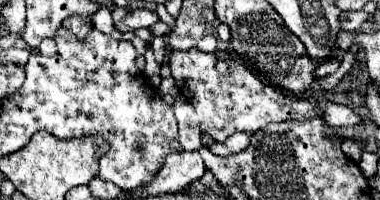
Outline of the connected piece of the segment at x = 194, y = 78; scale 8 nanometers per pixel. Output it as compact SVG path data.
M189 48L185 52L177 50L171 54L171 76L175 78L181 94L187 98L187 102L193 104L199 126L205 134L209 134L213 140L223 142L227 136L235 132L247 132L255 134L261 126L269 122L283 122L283 120L307 120L313 116L323 118L333 128L343 126L355 126L361 122L361 118L343 104L333 104L325 100L321 94L311 98L293 98L283 92L279 92L275 86L263 84L255 72L247 70L245 66L237 64L231 56L225 58L229 64L229 74L223 76L217 72L217 56L209 52L201 52L199 48Z

